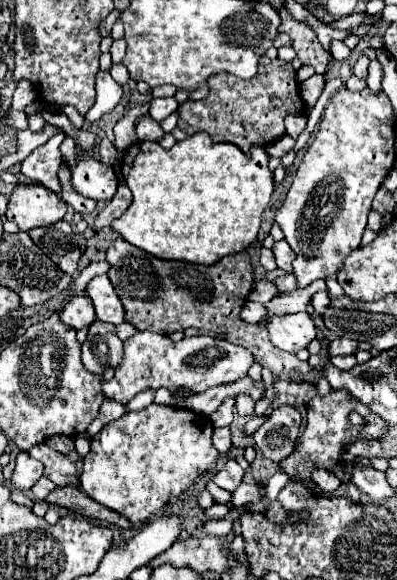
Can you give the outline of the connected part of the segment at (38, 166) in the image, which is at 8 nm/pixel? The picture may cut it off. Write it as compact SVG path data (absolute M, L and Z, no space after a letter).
M63 133L56 134L47 143L33 150L21 164L21 172L35 184L43 184L55 194L61 192L61 182L57 178L57 168L63 162L59 147L65 139Z

